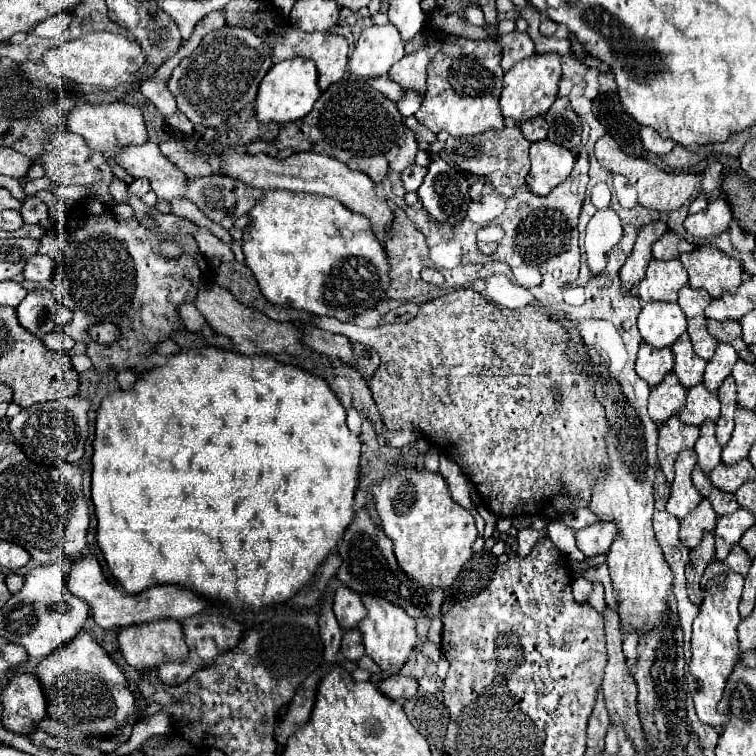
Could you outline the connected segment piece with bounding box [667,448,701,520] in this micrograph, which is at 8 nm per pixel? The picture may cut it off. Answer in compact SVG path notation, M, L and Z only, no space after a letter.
M691 448L681 452L675 462L675 480L671 484L671 498L667 502L667 512L677 516L679 520L685 518L685 514L701 502L701 494L697 492L697 488L693 488L691 482L691 470L695 464L697 454Z

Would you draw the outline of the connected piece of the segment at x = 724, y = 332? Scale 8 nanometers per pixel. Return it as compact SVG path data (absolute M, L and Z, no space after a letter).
M707 320L707 330L709 330L709 334L715 336L719 342L731 344L741 360L753 364L753 354L751 354L751 350L747 348L747 344L743 342L743 336L741 336L741 324L739 324L737 320L725 320L725 322L719 322L719 320Z

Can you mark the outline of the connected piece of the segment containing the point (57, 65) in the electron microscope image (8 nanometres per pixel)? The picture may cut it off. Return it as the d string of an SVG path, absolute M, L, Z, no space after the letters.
M89 32L77 40L65 42L57 48L51 48L43 54L41 60L55 78L69 78L77 84L101 86L101 88L115 88L119 84L131 82L137 70L145 62L145 54L137 42L127 40L125 36L111 34L111 32Z

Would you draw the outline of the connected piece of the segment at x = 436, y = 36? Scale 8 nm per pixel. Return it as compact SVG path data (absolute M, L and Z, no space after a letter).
M429 20L425 22L423 32L429 36L429 40L419 50L403 56L401 62L393 64L387 74L391 80L417 92L419 96L425 96L425 72L427 72L427 66L433 62L433 56L437 56L437 52L441 52L443 46L451 44L457 38L457 36L441 38L441 30L433 28Z

